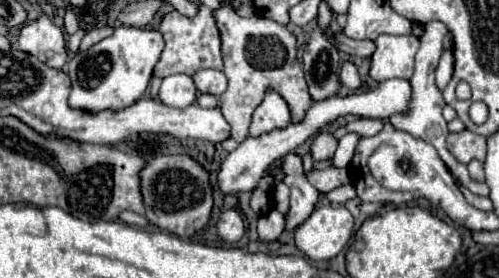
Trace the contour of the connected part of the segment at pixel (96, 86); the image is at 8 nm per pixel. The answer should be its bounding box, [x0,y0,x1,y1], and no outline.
[68,25,164,113]

